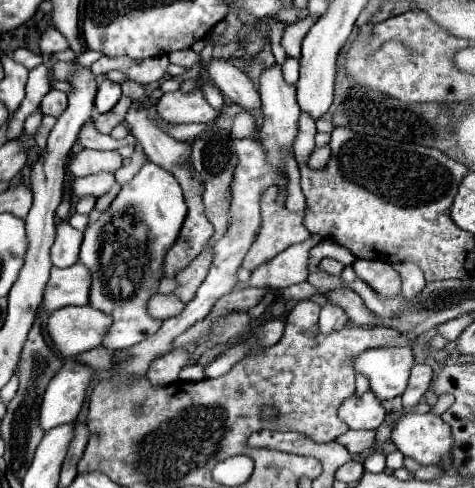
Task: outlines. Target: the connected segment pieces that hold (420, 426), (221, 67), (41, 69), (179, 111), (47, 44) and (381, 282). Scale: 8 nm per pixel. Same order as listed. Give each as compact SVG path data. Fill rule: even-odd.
M403 412L393 426L391 440L399 452L425 466L437 464L453 444L449 424L433 412Z
M211 60L207 66L211 82L235 104L239 104L245 112L261 110L261 96L249 76L233 66L231 62Z
M39 64L37 68L33 68L29 72L29 80L25 87L25 98L21 102L21 106L17 108L17 112L13 112L11 122L7 126L7 140L19 138L19 134L23 134L23 124L25 120L37 112L41 98L51 90L51 70L45 64Z
M177 90L161 96L157 102L157 114L169 124L209 124L215 122L227 110L227 106L229 104L223 108L211 108L205 102L201 90L195 90L191 94Z
M49 28L41 42L39 42L39 48L41 48L41 54L55 54L55 52L63 52L69 48L69 42L65 40L65 36L61 36L61 32L57 32L55 28Z
M355 260L353 270L361 280L365 280L369 286L373 286L383 296L395 296L401 292L399 272L389 262Z

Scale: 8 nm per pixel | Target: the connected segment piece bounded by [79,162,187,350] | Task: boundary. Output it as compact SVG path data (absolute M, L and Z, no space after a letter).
M147 162L133 180L121 186L107 212L101 212L83 232L79 260L91 272L89 304L113 318L101 346L109 350L131 348L161 328L161 320L149 316L147 302L159 290L165 254L175 244L185 216L187 204L177 178L165 168Z

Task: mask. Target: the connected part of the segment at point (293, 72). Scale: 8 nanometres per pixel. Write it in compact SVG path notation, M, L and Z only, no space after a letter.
M287 58L287 62L281 66L283 68L283 78L287 84L295 84L299 78L299 62L295 58Z

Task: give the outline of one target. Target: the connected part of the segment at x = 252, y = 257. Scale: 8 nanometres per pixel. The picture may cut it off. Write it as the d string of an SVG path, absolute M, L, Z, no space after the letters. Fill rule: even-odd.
M265 188L261 196L261 230L243 260L243 268L247 270L255 270L285 248L303 242L309 236L307 228L303 226L303 212L289 212L287 208L275 204L275 200L277 188Z

